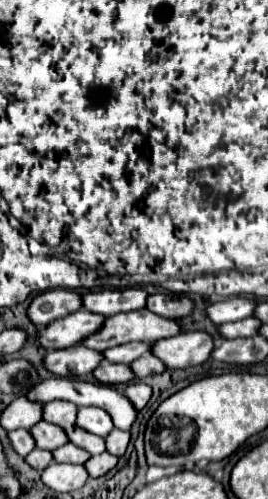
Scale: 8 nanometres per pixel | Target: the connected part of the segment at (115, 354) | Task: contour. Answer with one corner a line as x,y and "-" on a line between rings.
129,342
129,344
121,344
119,348
105,350
103,354
107,356
107,362
125,362
125,364
131,364
133,360
137,360
143,354
151,352
151,346
153,344
147,344
147,342

